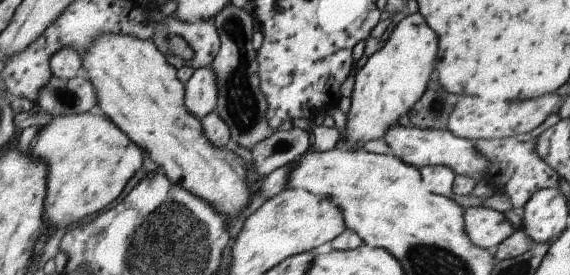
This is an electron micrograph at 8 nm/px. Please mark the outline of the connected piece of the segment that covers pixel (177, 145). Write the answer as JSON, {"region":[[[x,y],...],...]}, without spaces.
{"region":[[[105,33],[99,35],[88,48],[88,51],[81,57],[81,64],[83,68],[82,75],[86,76],[87,80],[92,84],[97,97],[97,110],[101,110],[105,117],[107,117],[116,127],[125,133],[125,136],[129,137],[139,148],[142,148],[147,152],[147,156],[157,164],[158,170],[160,170],[173,184],[181,185],[181,188],[193,193],[196,197],[201,197],[213,211],[217,211],[219,215],[227,220],[235,219],[241,211],[249,204],[249,199],[252,198],[252,192],[249,191],[249,186],[245,179],[248,179],[252,173],[250,166],[245,164],[243,160],[230,148],[217,148],[211,144],[211,141],[202,132],[202,126],[200,120],[193,116],[193,113],[188,111],[188,108],[184,105],[184,83],[182,83],[176,77],[176,69],[171,65],[168,65],[165,61],[165,54],[163,54],[152,42],[152,39],[136,39],[129,35],[116,35],[113,33]]]}

